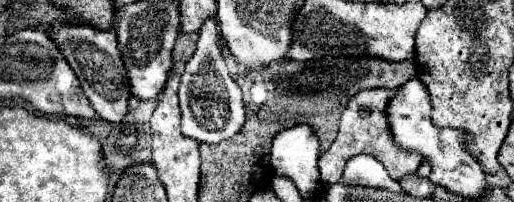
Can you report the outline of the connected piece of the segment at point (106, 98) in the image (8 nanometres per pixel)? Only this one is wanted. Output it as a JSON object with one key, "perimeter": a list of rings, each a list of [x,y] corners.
{"perimeter":[[[70,27],[58,33],[52,33],[56,45],[60,45],[64,59],[74,69],[88,101],[96,109],[96,113],[110,123],[120,123],[128,113],[128,79],[124,79],[124,63],[118,51],[118,37],[116,29],[110,27],[106,31],[94,31],[90,27]]]}

